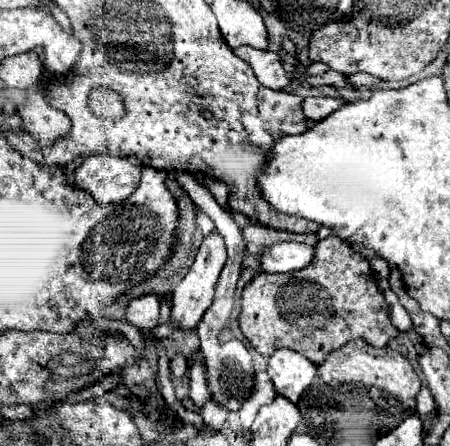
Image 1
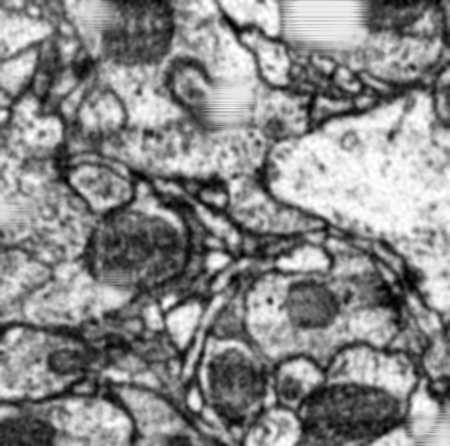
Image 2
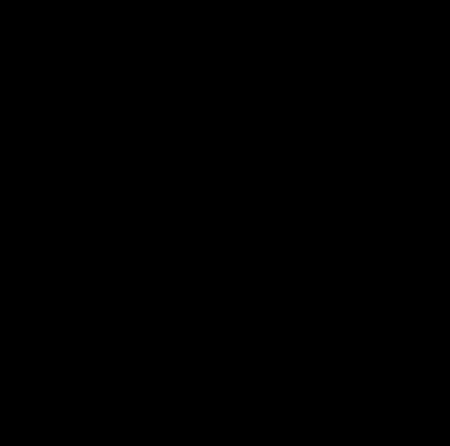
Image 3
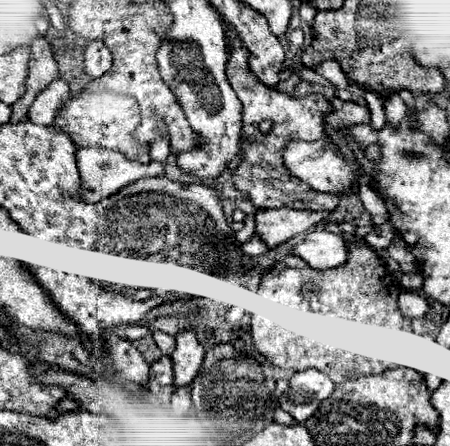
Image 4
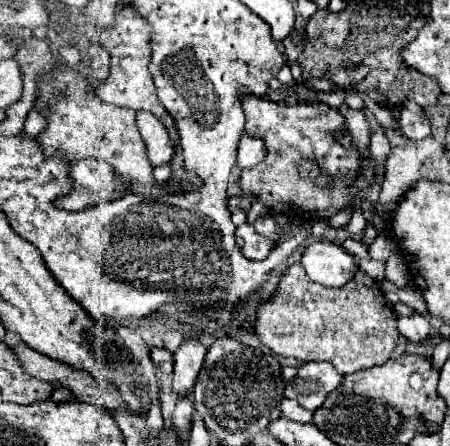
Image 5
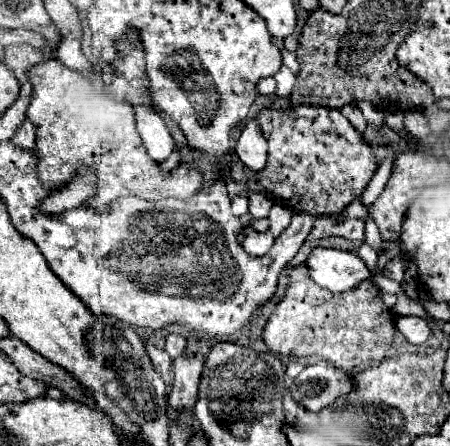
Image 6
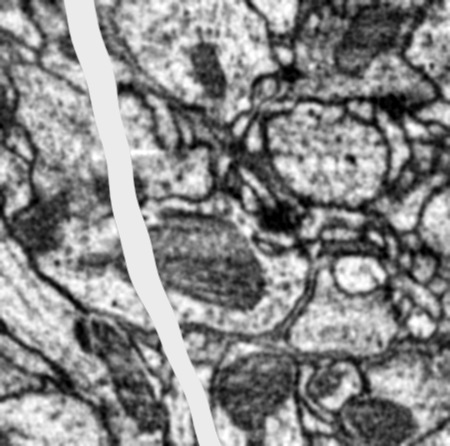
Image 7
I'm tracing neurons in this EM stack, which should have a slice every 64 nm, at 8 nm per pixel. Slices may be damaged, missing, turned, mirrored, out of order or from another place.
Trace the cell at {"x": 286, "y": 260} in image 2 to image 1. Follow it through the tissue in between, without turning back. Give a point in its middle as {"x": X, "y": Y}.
{"x": 289, "y": 257}

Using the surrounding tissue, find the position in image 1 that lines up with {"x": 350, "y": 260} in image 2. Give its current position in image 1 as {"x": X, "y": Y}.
{"x": 345, "y": 262}

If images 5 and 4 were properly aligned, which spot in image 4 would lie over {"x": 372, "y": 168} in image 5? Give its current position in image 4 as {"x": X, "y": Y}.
{"x": 374, "y": 160}

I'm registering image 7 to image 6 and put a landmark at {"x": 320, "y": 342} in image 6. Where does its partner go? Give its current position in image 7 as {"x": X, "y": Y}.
{"x": 333, "y": 341}

